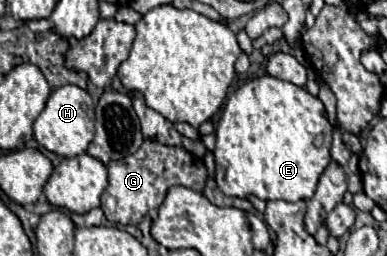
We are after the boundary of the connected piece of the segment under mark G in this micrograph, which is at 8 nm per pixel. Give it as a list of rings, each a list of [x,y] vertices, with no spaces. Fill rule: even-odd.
[[[149,139],[143,141],[143,145],[139,147],[137,153],[125,157],[121,161],[107,163],[107,169],[109,169],[109,185],[101,195],[101,209],[107,217],[107,221],[111,221],[113,225],[137,225],[143,221],[143,217],[151,209],[157,209],[163,203],[163,199],[171,187],[183,185],[183,187],[191,187],[195,191],[203,191],[205,179],[207,179],[207,169],[205,169],[201,159],[193,157],[183,147],[167,147],[167,145],[157,143],[157,141],[149,141]]]

